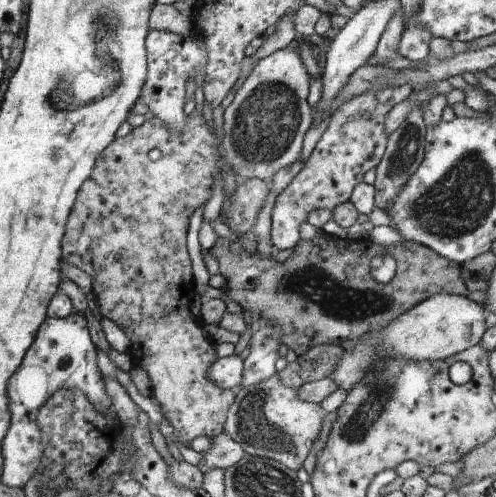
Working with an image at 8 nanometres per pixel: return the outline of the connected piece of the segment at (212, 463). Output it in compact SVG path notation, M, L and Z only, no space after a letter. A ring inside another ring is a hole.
M227 432L212 439L211 448L203 454L203 472L227 470L248 457L246 450Z

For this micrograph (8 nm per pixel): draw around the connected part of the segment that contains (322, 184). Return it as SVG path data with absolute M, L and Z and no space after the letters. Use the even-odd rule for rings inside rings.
M407 84L400 87L369 91L346 102L335 112L328 128L317 142L304 167L276 197L271 223L271 241L274 250L289 250L289 248L295 247L302 240L300 233L301 225L307 221L306 216L308 212L319 210L319 208L327 208L333 213L336 206L351 200L357 185L363 183L369 168L380 164L379 158L381 158L381 154L384 154L383 150L387 148L387 137L383 130L385 114L389 112L389 108L393 108L401 100L407 99L407 94L409 94L409 85Z

